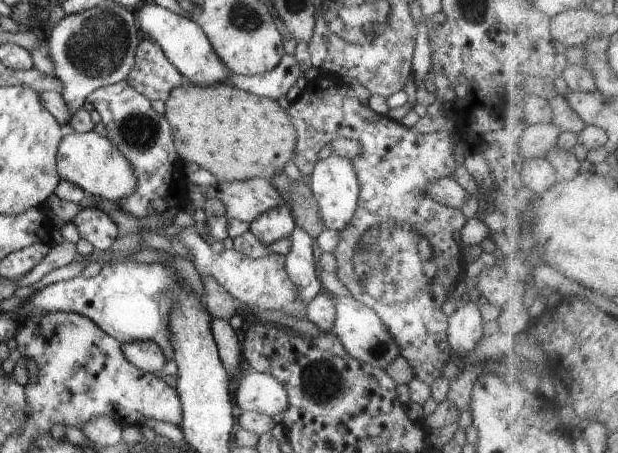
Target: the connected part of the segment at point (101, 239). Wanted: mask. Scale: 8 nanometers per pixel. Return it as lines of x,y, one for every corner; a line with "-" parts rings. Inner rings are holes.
97,206
83,208
72,220
81,239
86,240
95,250
104,251
108,249
118,236
116,224

